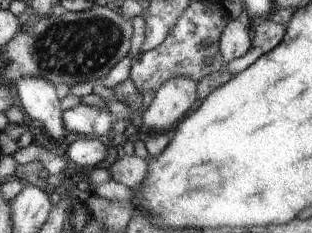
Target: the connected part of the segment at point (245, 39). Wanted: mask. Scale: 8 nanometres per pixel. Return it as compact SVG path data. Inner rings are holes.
M244 17L232 19L223 32L219 48L222 50L224 62L237 60L248 53L251 46L252 24Z

